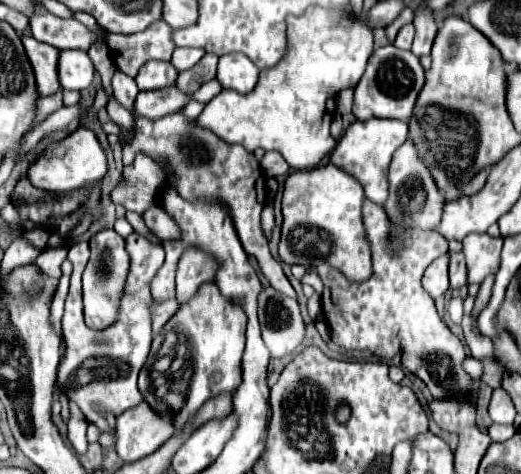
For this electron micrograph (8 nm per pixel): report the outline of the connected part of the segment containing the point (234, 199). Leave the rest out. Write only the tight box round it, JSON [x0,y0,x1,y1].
[132,114,296,298]

